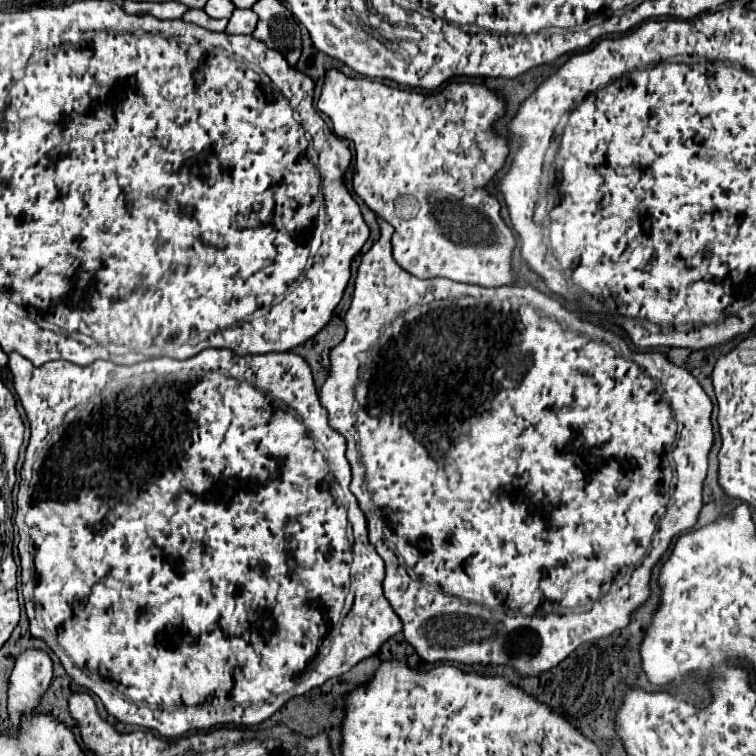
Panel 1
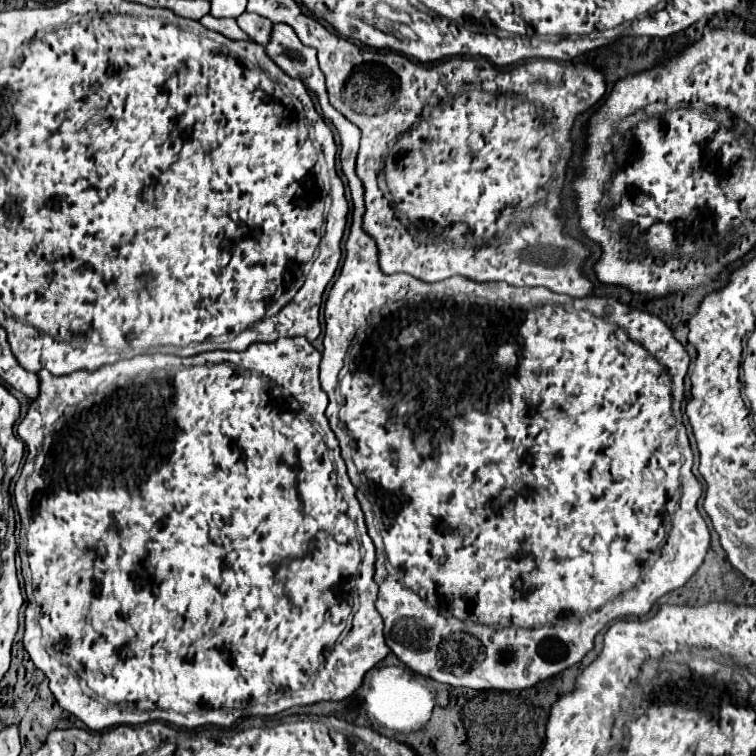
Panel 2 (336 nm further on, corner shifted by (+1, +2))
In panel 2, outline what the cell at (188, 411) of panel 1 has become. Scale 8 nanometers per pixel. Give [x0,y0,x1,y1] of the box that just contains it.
[14,337,390,731]

